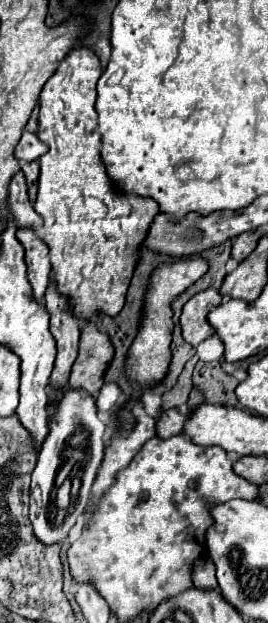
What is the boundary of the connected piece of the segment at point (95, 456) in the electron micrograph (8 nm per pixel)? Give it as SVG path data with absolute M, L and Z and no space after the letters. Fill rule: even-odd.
M68 387L62 393L60 401L56 401L54 405L56 407L52 407L52 415L50 415L50 433L38 455L38 463L32 473L32 485L30 485L30 523L32 523L32 531L36 539L42 541L44 545L62 543L68 537L68 531L72 529L76 519L84 513L90 501L90 487L94 483L96 471L104 457L102 437L106 431L106 425L96 415L96 405L92 395L80 389ZM76 429L84 429L88 437L86 437L86 447L82 449L82 457L72 459L70 439L76 433ZM66 479L70 483L70 489L62 491L60 487L64 485ZM60 497L66 497L66 499L60 499Z

